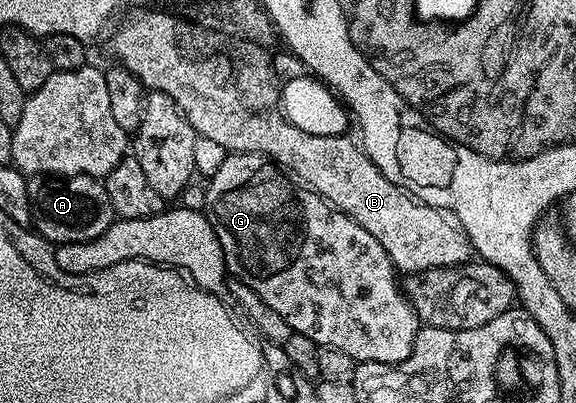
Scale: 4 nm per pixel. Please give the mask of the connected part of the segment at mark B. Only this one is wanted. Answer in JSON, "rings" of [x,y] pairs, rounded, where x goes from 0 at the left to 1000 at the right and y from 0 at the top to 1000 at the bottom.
{"rings":[[[227,112],[227,122],[234,122],[234,132],[220,141],[214,164],[257,223],[293,236],[293,246],[307,256],[307,266],[339,318],[344,337],[363,345],[385,370],[405,380],[448,380],[470,392],[472,400],[484,390],[477,407],[486,419],[507,442],[517,444],[540,476],[552,479],[576,519],[587,519],[601,538],[634,563],[634,573],[641,573],[641,583],[648,583],[648,593],[655,593],[655,603],[668,613],[679,655],[694,680],[729,677],[740,667],[771,667],[819,645],[821,620],[809,573],[800,566],[783,568],[783,558],[776,558],[776,548],[762,538],[762,519],[724,496],[707,471],[668,444],[668,434],[661,434],[658,417],[637,392],[628,357],[616,352],[615,360],[602,335],[540,335],[500,300],[477,300],[477,290],[429,290],[429,280],[415,280],[411,251],[401,251],[401,241],[394,241],[394,231],[387,231],[380,211],[359,211],[359,171],[352,171],[352,161],[332,161],[332,151],[325,151],[325,122],[318,122],[318,132],[311,132],[304,112]]]}

